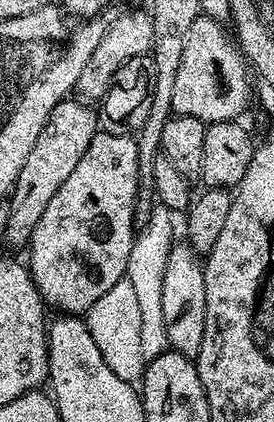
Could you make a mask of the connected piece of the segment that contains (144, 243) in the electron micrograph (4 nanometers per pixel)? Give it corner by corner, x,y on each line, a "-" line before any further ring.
163,204
152,206
144,227
133,238
131,259
127,259
125,280
135,287
135,295
139,302
139,340
143,359
148,363
169,349
167,339
167,323
163,323
163,271
167,271
167,257
171,255
171,247
175,244
173,237
174,210

